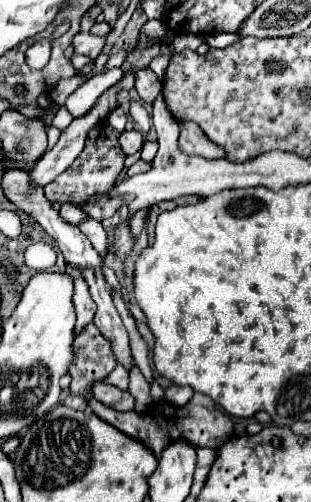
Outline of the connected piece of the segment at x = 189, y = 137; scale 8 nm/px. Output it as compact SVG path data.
M180 122L180 148L184 152L192 152L212 160L224 158L224 150L218 144L212 144L212 140L208 140L204 132L200 132L200 128L192 122Z

